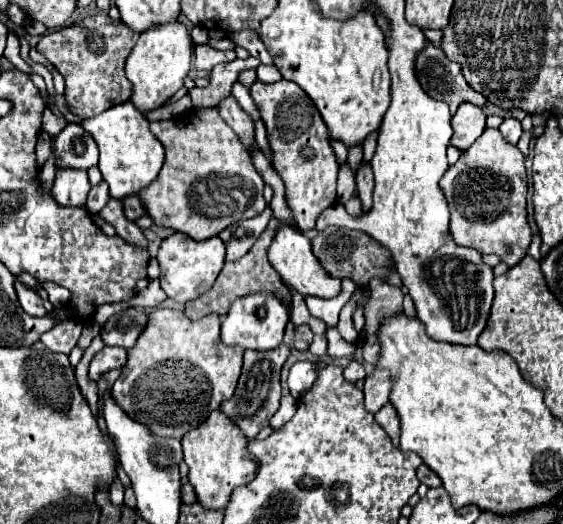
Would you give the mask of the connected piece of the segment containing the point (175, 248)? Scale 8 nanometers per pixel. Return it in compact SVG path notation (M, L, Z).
M175 232L167 236L157 252L157 260L161 266L161 288L167 292L167 296L175 302L187 302L203 296L219 276L223 264L225 264L225 244L219 236L213 236L209 240L193 240L183 232Z

